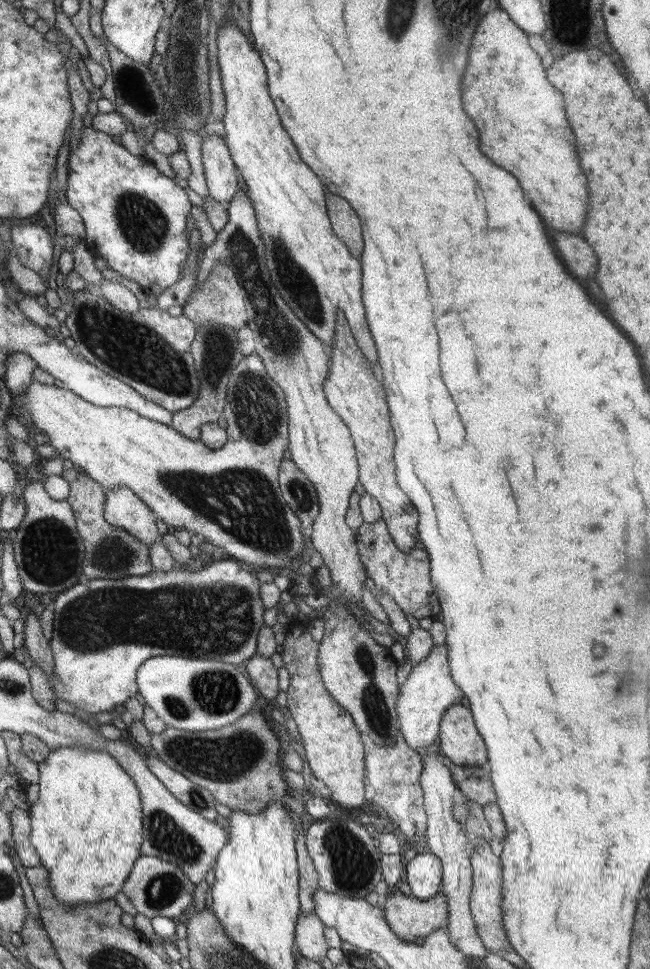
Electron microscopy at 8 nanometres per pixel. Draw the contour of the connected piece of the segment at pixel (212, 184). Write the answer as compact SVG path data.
M215 134L204 136L200 159L208 197L217 202L229 202L238 191L237 172L224 141Z

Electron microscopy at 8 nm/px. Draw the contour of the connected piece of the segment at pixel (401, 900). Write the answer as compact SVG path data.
M440 890L435 896L423 901L398 891L387 897L382 909L389 928L405 942L413 942L417 936L424 939L433 930L446 929L448 923L447 901Z

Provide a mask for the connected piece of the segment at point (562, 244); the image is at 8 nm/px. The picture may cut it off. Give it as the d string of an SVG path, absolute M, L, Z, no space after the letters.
M555 234L553 246L557 248L563 264L577 276L577 278L589 278L591 274L595 276L597 270L597 258L591 252L591 248L577 236L571 234Z

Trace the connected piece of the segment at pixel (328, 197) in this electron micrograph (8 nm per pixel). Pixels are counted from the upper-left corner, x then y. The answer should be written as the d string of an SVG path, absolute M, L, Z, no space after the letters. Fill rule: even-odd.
M325 194L326 211L336 237L347 247L349 254L359 260L364 242L355 211L348 202L336 194Z

